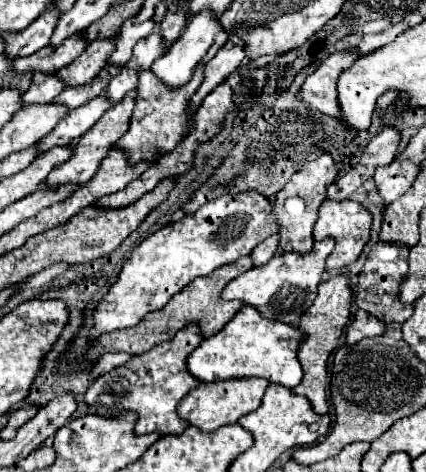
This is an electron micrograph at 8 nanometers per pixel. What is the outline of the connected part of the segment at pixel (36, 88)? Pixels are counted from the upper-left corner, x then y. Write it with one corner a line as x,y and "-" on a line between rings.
35,73
31,87
23,97
23,103
31,105
31,103
53,101
65,87
67,87
65,81
59,79
57,73

